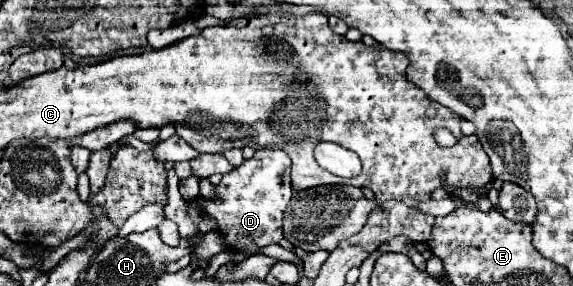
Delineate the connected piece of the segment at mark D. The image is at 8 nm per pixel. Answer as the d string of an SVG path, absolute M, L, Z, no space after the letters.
M257 150L255 156L251 160L245 160L241 166L237 166L233 172L225 174L221 184L217 186L219 192L219 200L207 200L207 198L197 198L193 202L189 202L189 214L191 220L197 224L201 220L201 212L205 208L205 212L209 216L215 216L215 220L219 222L219 232L225 236L225 242L229 244L231 250L235 252L257 252L259 248L279 242L283 238L281 232L281 222L283 222L283 210L289 204L291 196L293 196L293 188L291 188L291 160L283 150Z

